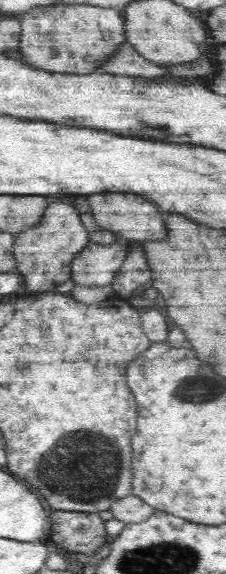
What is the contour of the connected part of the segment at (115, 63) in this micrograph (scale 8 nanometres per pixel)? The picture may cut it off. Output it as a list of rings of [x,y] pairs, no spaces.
[[[122,40],[114,52],[102,57],[102,64],[98,66],[102,72],[112,72],[112,74],[132,74],[132,76],[158,77],[163,76],[162,67],[156,62],[144,58],[126,40]]]

